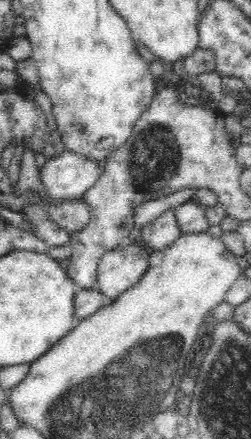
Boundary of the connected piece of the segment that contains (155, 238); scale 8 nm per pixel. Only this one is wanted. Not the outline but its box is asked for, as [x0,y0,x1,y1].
[141,210,182,250]

